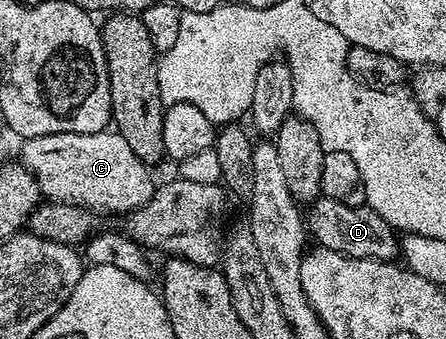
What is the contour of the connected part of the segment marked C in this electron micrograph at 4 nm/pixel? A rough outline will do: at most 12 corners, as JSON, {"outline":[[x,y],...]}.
{"outline":[[116,132],[21,144],[59,204],[125,216],[156,182]]}

